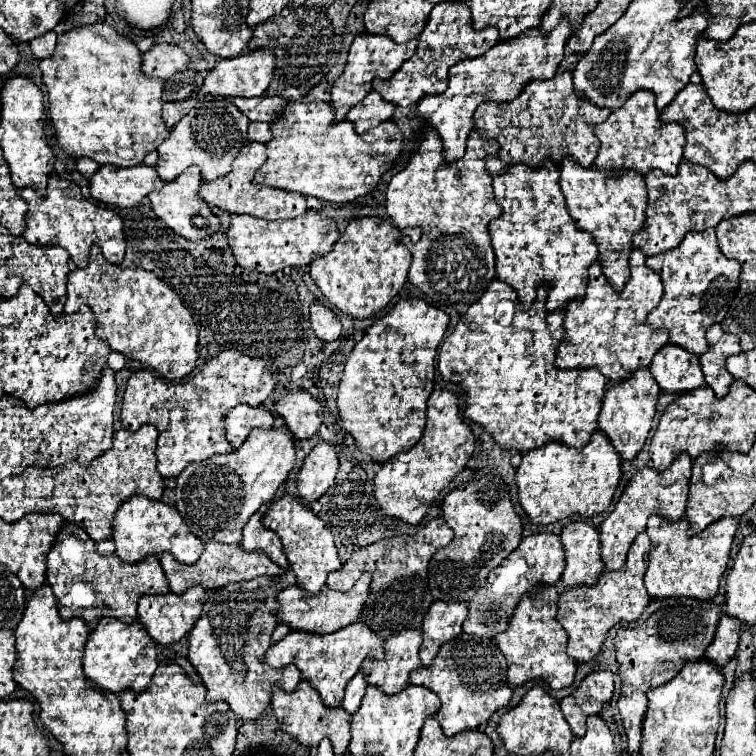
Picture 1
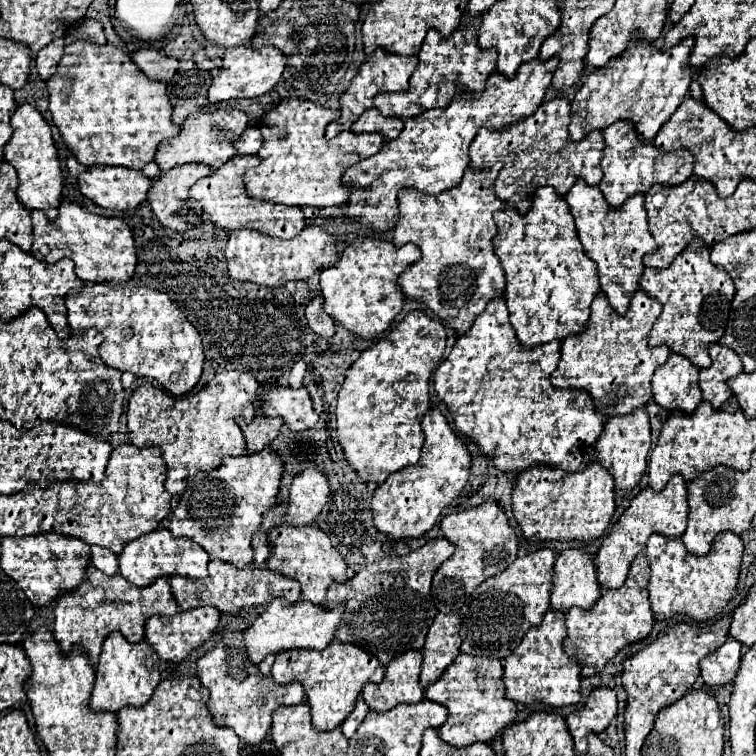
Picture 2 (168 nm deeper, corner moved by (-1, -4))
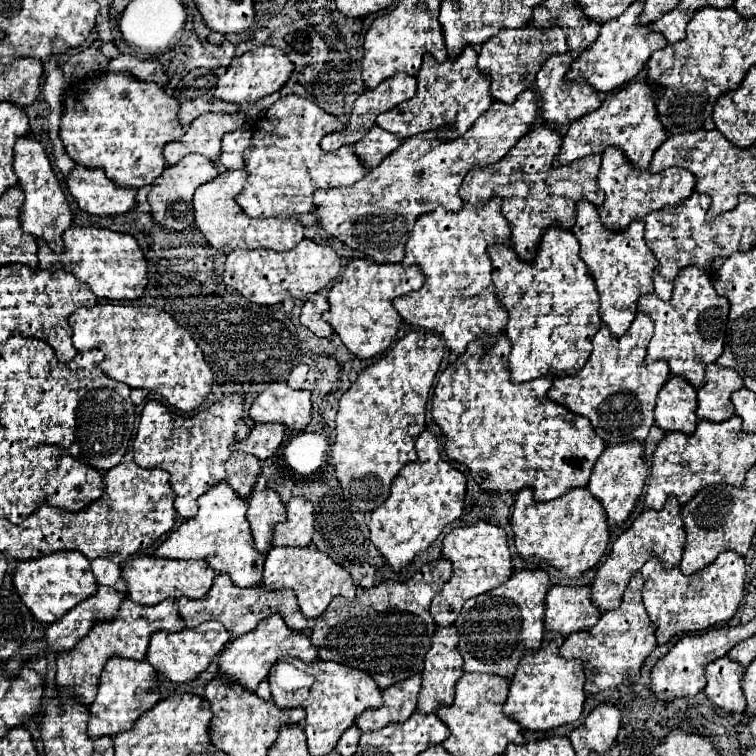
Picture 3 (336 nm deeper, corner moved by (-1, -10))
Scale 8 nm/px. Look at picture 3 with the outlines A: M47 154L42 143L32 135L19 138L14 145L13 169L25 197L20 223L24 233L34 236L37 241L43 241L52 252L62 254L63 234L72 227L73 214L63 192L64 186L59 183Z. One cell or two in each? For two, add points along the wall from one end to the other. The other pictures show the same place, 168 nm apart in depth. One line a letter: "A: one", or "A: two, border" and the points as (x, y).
A: one

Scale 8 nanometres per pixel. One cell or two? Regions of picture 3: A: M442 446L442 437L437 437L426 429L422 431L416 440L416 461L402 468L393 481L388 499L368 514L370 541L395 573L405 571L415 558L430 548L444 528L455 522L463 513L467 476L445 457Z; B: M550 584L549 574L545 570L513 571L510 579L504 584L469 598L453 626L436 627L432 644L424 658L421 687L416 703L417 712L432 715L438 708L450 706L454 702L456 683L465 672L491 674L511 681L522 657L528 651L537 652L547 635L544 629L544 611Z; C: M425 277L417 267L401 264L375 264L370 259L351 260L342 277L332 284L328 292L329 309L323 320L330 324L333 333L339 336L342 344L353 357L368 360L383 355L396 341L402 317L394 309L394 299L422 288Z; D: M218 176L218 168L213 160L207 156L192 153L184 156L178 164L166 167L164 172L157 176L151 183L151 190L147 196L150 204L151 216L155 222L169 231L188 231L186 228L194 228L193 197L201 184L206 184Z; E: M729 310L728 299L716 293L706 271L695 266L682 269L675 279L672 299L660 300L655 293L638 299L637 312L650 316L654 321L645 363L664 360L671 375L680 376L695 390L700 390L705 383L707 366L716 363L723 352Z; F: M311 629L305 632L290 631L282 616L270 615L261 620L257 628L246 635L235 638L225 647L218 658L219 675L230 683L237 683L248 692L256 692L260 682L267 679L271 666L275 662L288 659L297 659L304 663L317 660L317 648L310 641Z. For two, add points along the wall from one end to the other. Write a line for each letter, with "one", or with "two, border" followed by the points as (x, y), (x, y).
A: one
B: two, border (454, 625), (458, 634), (457, 647), (463, 662), (462, 668), (465, 671)
C: one
D: one
E: one
F: one

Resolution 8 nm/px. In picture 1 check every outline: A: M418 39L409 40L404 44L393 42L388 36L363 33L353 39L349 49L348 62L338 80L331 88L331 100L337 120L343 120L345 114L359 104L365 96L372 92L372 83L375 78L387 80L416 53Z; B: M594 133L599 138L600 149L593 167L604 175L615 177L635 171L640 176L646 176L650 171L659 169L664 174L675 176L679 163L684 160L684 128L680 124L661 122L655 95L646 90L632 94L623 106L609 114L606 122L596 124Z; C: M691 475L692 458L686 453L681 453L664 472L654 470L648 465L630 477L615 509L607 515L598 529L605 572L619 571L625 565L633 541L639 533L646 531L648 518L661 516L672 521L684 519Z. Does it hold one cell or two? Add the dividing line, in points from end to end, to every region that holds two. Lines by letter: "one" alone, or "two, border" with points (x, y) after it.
A: one
B: one
C: one

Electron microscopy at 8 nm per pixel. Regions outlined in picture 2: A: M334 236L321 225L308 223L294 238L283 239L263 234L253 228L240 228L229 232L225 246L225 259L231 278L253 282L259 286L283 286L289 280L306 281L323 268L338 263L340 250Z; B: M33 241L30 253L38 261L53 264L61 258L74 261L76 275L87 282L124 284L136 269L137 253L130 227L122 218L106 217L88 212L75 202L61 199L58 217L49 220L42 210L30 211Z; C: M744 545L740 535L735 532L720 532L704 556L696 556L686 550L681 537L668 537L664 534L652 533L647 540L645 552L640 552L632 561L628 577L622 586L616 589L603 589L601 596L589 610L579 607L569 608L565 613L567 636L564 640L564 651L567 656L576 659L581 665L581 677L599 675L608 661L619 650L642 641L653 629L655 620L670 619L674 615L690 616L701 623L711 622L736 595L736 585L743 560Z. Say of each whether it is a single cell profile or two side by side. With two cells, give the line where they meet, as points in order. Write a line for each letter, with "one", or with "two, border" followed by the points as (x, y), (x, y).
A: one
B: one
C: two, border (645, 552), (650, 569), (646, 588), (651, 612), (655, 619)

